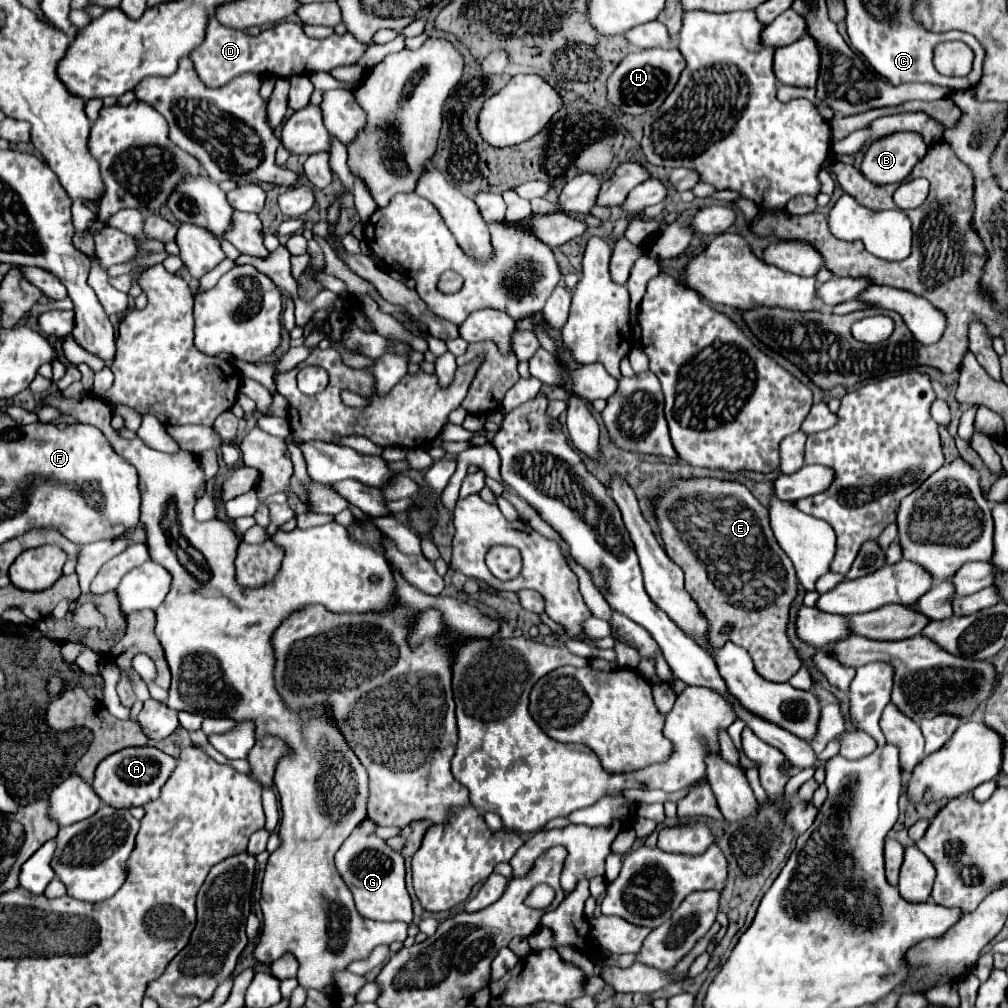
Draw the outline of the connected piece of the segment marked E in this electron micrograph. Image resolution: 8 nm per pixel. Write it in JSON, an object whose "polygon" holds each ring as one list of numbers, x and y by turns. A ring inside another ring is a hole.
{"polygon":[[699,478,699,480,685,480,685,482,675,482,673,486,669,486,663,494,661,494,661,504,681,504,681,516,657,516,657,522,659,522,659,528,661,528,661,536,663,536,663,542,665,542,665,552,671,556,671,560,675,564,679,564,683,570,685,570,685,590,689,592,689,596,697,602,699,606,699,612,705,616,705,620,709,622,709,646,713,650,717,648,723,648,723,644,727,640,731,640,733,644,745,648,749,652,749,656,753,658,755,662,755,670,757,674,761,674,765,680,771,680,771,682,787,682,795,672,797,668,801,666,801,660,799,660,799,654,793,646,793,642,789,640,787,636,787,624,789,624,789,608,793,604,793,600,797,598,799,594,799,582,797,582,797,576,793,572,793,564,789,560,789,556,779,548,771,528,769,528,769,512,765,506,761,506,753,494,749,494,749,490,739,484,739,482,721,482,721,480,715,480,715,478],[709,572,717,572,717,584,709,578],[725,622,731,622,735,626,735,632,731,632,731,638,727,636,721,636,717,630,725,624]]}

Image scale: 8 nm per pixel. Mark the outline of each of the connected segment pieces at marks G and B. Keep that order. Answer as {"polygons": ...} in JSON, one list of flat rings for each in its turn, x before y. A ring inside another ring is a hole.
{"polygons":[[[369,818,363,820,335,854,335,866,349,886,361,916,371,920,403,920,411,924,413,910,409,892,405,890,403,856,389,848,387,842,375,834,375,830,377,826]],[[893,132,889,136,883,136,881,140,873,140,863,156,861,162,861,172,875,184,893,184,893,182,903,182,913,166,925,156,927,144,925,140,915,134,915,132]]]}

